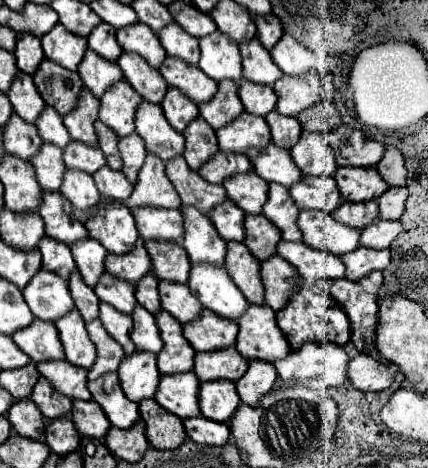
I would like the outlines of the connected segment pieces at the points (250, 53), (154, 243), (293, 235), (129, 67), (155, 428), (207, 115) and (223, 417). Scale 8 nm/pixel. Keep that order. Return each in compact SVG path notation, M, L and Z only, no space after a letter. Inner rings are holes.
M258 38L240 42L240 52L242 52L242 76L246 80L272 86L278 78L282 78L282 70L276 66L270 52L258 42Z
M146 240L146 250L152 258L154 274L160 280L170 280L180 284L188 282L192 264L186 250L180 244L162 242L162 240Z
M270 182L268 200L264 204L264 216L280 228L284 240L302 240L302 232L296 224L298 208L294 206L286 186Z
M122 52L118 58L118 66L122 68L126 80L132 84L132 88L148 102L160 104L168 84L162 78L162 74L156 68L150 68L142 56L132 52Z
M154 398L140 402L140 416L146 422L146 438L150 446L162 450L174 450L186 440L182 420L162 410L162 406Z
M232 80L218 82L218 92L208 102L200 102L198 108L200 108L200 116L214 130L226 126L228 122L232 122L232 118L236 118L244 110L238 96L238 86Z
M202 382L200 384L200 410L202 416L228 422L238 408L240 398L236 394L234 382Z

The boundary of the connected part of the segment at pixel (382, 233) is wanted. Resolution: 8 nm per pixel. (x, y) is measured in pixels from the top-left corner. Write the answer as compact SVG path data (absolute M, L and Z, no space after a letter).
M374 220L370 226L366 226L362 230L362 238L360 238L360 244L366 246L366 248L376 248L376 250L382 250L382 248L388 248L390 242L402 232L402 224L398 220Z

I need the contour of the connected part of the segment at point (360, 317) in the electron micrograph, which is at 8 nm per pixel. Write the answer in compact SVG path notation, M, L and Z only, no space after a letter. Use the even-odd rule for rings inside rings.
M374 270L366 274L366 278L358 282L350 282L346 278L338 278L330 282L330 294L342 306L342 310L350 318L352 342L362 352L374 360L382 360L376 342L374 330L378 322L378 288L382 284L382 272Z

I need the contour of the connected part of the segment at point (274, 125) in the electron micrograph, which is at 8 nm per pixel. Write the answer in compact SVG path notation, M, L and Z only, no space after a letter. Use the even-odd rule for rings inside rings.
M272 110L266 114L266 122L272 130L272 142L282 148L292 148L294 142L298 142L302 128L300 122L292 116L282 116L280 112Z

